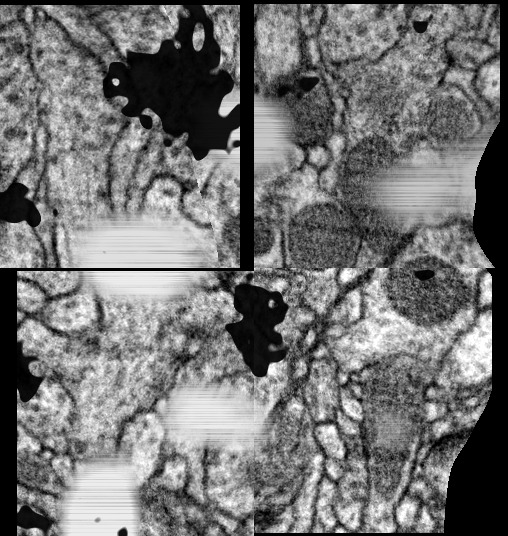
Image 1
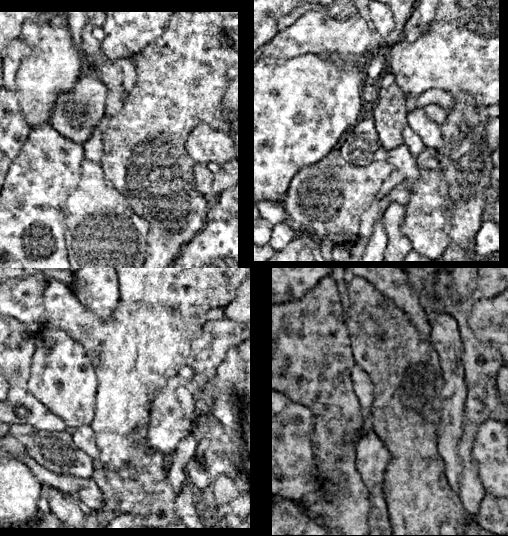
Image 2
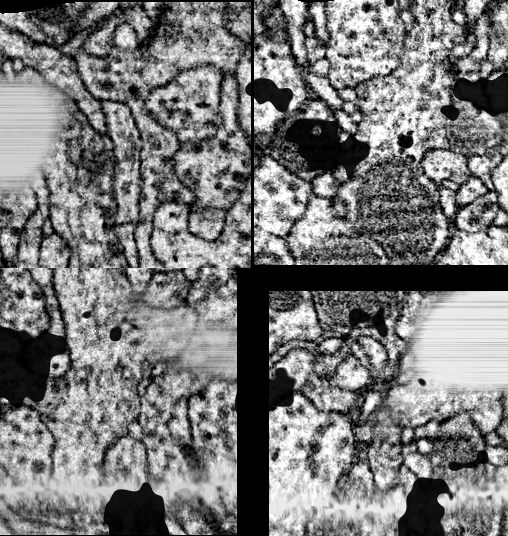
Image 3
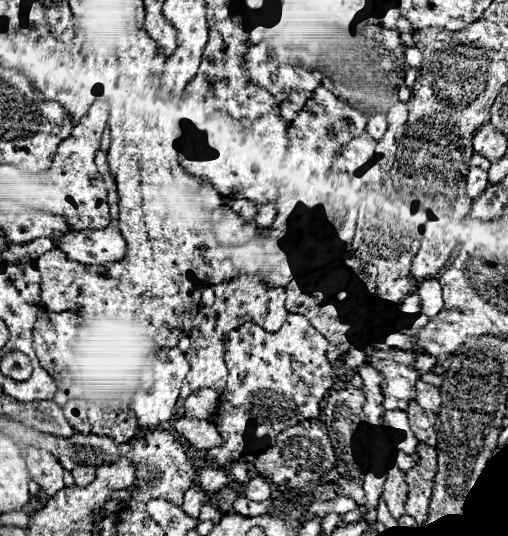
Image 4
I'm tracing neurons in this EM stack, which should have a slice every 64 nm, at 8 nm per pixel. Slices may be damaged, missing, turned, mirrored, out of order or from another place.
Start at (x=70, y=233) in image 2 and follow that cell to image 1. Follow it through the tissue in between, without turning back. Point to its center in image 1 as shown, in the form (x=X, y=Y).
(x=323, y=244)

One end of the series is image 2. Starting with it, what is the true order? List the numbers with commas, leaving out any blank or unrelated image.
2, 3, 1, 4

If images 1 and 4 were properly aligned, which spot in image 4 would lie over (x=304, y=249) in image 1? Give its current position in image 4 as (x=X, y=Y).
(x=373, y=229)

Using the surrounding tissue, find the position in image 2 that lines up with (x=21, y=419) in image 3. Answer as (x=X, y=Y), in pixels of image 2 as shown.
(x=66, y=355)

